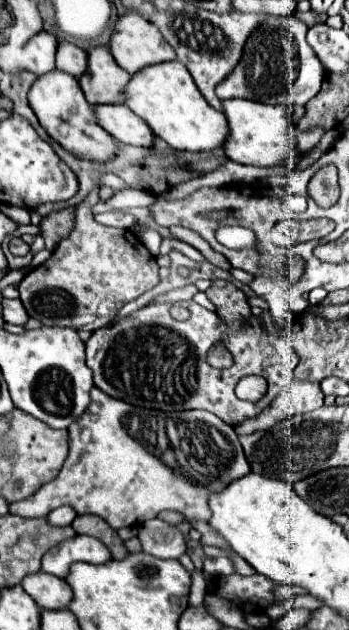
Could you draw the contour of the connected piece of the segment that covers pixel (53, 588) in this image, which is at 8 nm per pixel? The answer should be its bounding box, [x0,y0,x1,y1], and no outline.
[22,571,72,611]

